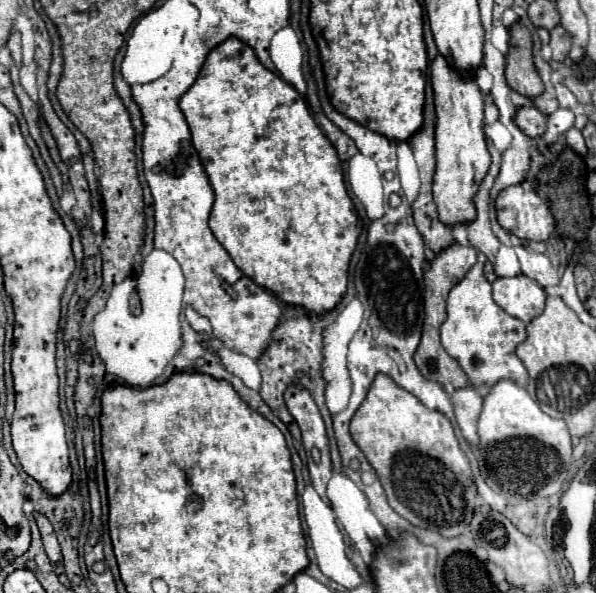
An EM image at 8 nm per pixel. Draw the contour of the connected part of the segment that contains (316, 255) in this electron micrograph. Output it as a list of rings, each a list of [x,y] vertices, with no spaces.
[[[227,38],[223,44],[215,46],[209,52],[195,84],[183,94],[179,108],[181,108],[181,112],[183,112],[183,116],[189,124],[189,130],[191,130],[191,136],[193,136],[193,146],[195,146],[199,158],[201,158],[201,164],[203,164],[203,168],[209,176],[209,182],[213,186],[213,192],[215,192],[215,204],[213,204],[213,210],[211,210],[211,216],[209,216],[209,226],[211,226],[215,238],[231,254],[237,268],[243,274],[247,274],[253,282],[257,282],[259,286],[277,294],[277,298],[281,302],[297,304],[297,306],[303,306],[305,310],[319,310],[319,314],[323,310],[333,310],[347,290],[347,268],[349,268],[349,260],[351,260],[351,254],[355,250],[357,238],[361,234],[361,226],[359,226],[359,218],[355,214],[355,206],[353,206],[353,202],[347,194],[345,182],[343,182],[343,172],[341,172],[337,152],[335,152],[333,144],[325,138],[321,128],[313,122],[313,118],[307,110],[305,98],[289,82],[279,78],[275,72],[267,70],[257,60],[255,52],[245,42],[241,42],[239,38]]]

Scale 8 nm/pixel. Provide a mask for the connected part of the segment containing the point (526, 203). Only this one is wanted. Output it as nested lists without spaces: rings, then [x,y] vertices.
[[[521,184],[499,192],[495,212],[497,222],[523,240],[547,240],[555,230],[555,220],[545,200],[535,190],[525,190]]]

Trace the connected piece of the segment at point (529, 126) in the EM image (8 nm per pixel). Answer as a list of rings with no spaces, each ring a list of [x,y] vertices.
[[[535,106],[517,108],[517,112],[513,114],[513,122],[529,138],[537,138],[537,136],[541,136],[545,132],[545,126],[543,126],[545,116]]]

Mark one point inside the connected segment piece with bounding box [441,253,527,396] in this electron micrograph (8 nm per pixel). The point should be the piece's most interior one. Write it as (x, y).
(479, 335)

